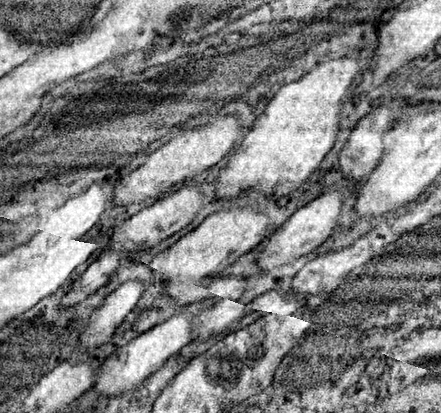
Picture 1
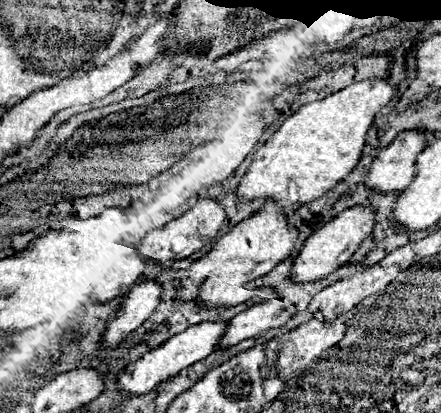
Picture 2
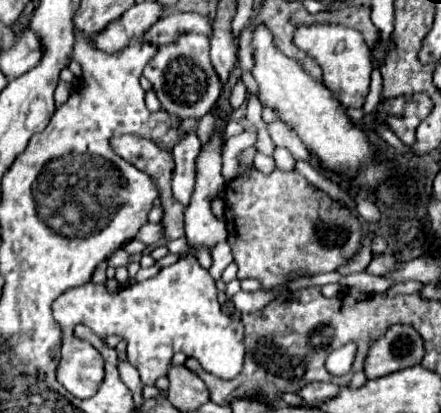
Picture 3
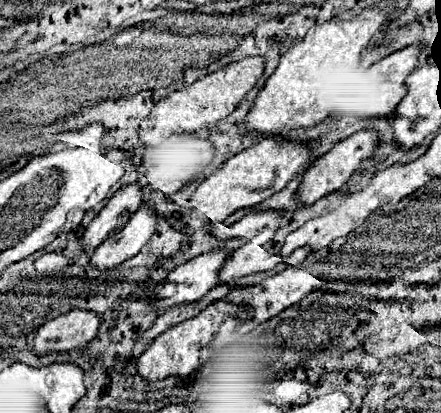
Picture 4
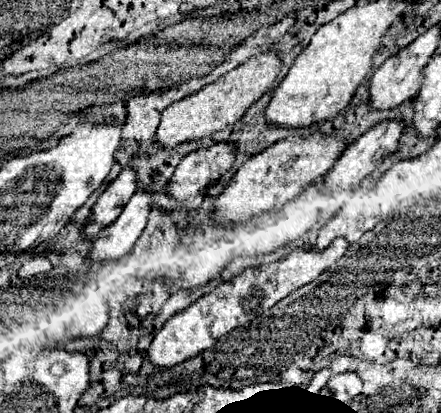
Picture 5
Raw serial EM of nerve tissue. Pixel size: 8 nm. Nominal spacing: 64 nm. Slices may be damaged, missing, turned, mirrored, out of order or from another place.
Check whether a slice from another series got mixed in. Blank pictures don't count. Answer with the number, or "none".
3

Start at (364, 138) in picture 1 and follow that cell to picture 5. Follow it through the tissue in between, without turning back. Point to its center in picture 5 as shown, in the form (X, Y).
(399, 79)

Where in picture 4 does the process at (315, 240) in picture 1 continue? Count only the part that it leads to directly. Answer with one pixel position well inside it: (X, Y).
(328, 174)

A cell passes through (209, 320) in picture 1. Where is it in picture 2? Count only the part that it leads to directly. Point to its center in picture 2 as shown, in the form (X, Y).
(258, 319)

